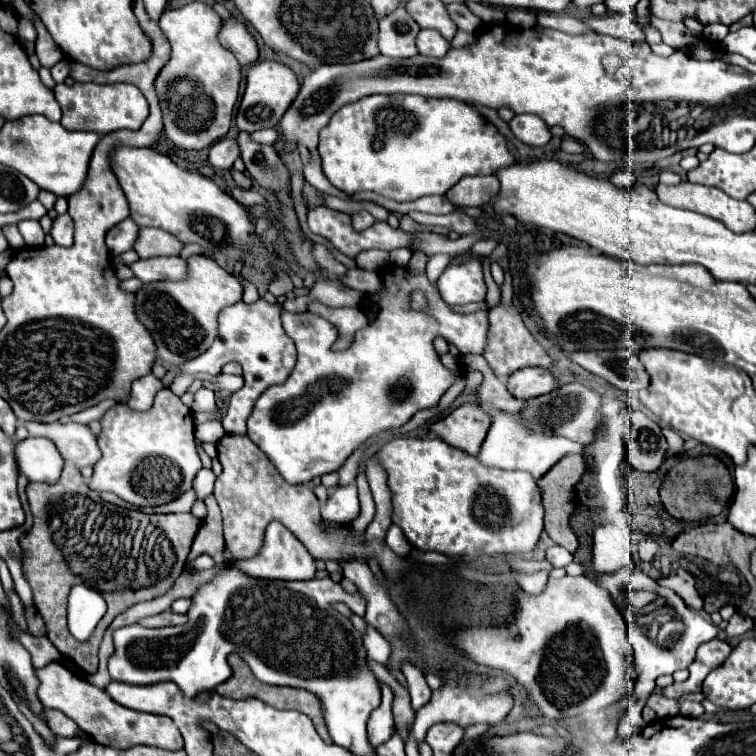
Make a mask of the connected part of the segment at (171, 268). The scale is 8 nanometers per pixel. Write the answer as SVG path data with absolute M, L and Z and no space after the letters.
M163 256L163 258L147 258L131 264L135 276L143 282L157 280L183 280L187 278L187 260L179 256Z

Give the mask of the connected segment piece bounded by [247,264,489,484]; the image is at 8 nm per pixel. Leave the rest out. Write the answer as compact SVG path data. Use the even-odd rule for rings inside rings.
M387 264L379 272L379 278L381 290L377 290L375 294L365 294L361 302L361 310L367 316L369 326L361 328L355 334L355 340L347 350L333 350L333 344L337 340L337 328L327 320L311 312L283 312L281 316L287 336L297 346L297 364L285 384L271 386L267 392L261 394L251 418L247 420L247 434L267 454L267 458L289 484L305 484L317 476L337 472L343 466L343 462L353 454L353 450L357 450L369 438L389 428L403 426L421 408L437 406L439 398L457 380L457 376L451 370L447 370L439 360L439 354L433 346L433 340L437 336L461 348L463 354L477 354L477 350L473 348L485 350L487 346L487 308L481 308L473 314L453 312L451 306L441 298L437 286L427 278L427 274L413 272L407 266ZM413 292L425 294L427 308L413 310L409 306L409 296Z

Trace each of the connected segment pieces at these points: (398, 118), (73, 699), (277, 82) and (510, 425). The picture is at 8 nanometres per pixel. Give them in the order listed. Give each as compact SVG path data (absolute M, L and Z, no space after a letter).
M411 94L365 96L343 106L319 132L319 158L327 180L345 194L363 190L379 192L397 202L417 200L429 194L445 194L463 176L495 174L495 170L515 162L505 138L497 138L497 128L473 106L449 98L419 98Z
M51 662L43 668L39 668L37 674L41 680L39 698L45 704L45 708L63 710L95 742L105 744L105 746L113 746L113 748L133 748L137 744L159 746L165 750L181 750L183 748L183 736L169 716L147 714L147 712L137 712L137 710L125 708L125 706L117 704L115 700L111 700L111 696L103 688L97 688L97 686L89 684L87 680L79 678L61 662Z
M257 62L249 68L247 72L247 86L245 86L245 94L237 112L237 128L245 130L245 132L255 132L261 128L275 128L279 124L279 118L283 116L283 112L287 110L289 102L293 102L295 94L299 92L299 82L293 74L293 70L289 70L287 66L279 64L279 62Z
M497 410L493 416L491 430L483 442L483 450L479 452L479 460L485 466L495 466L495 468L505 468L505 470L527 470L535 474L535 478L541 478L555 462L559 462L567 454L583 454L583 450L585 450L583 444L573 442L565 436L529 432L525 430L525 424L521 422L519 414Z

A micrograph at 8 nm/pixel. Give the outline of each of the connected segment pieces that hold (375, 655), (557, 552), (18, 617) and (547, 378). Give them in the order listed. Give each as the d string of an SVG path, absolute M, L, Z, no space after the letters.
M367 628L367 634L365 634L365 648L367 648L367 654L375 660L375 662L379 662L379 664L383 664L385 668L387 668L387 664L389 664L389 654L391 654L391 646L389 646L389 642L375 630L375 628Z
M555 544L555 546L551 546L551 548L547 550L547 560L549 560L553 566L567 566L567 564L573 562L573 554L571 554L567 548Z
M8 592L6 593L7 598L9 598L9 603L11 606L11 611L13 612L13 620L16 624L19 624L23 630L27 630L27 622L25 622L23 605L17 594Z
M521 368L507 380L507 388L515 398L537 398L559 386L557 378L547 368Z

